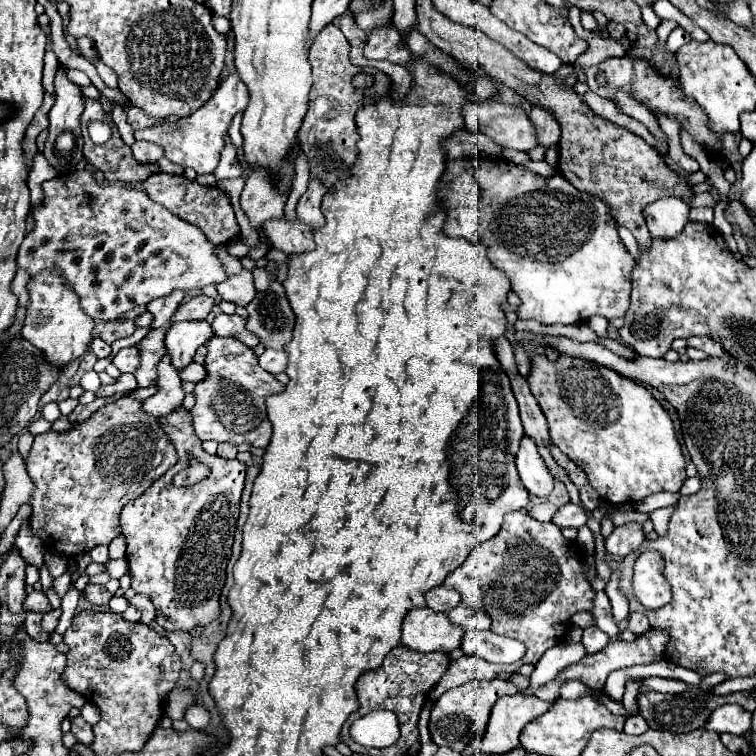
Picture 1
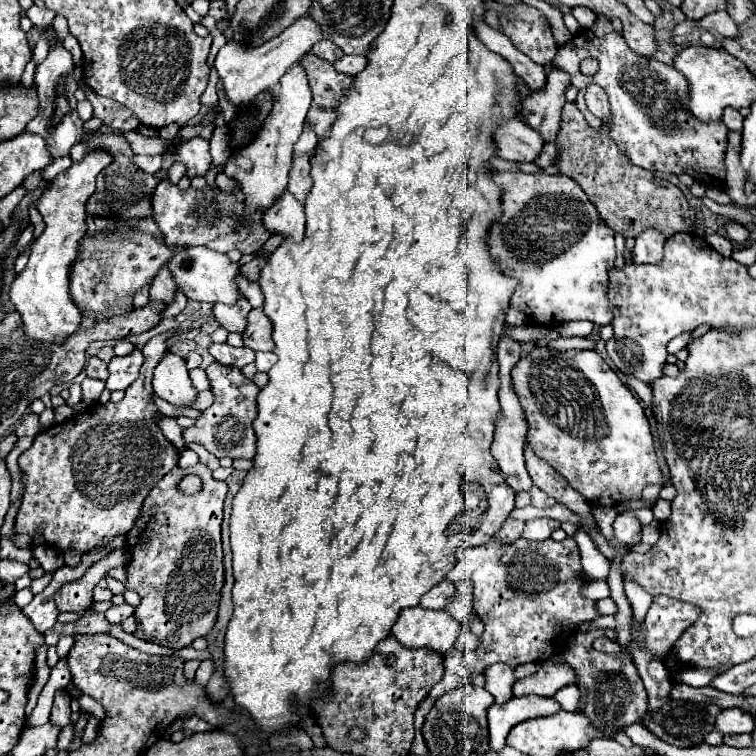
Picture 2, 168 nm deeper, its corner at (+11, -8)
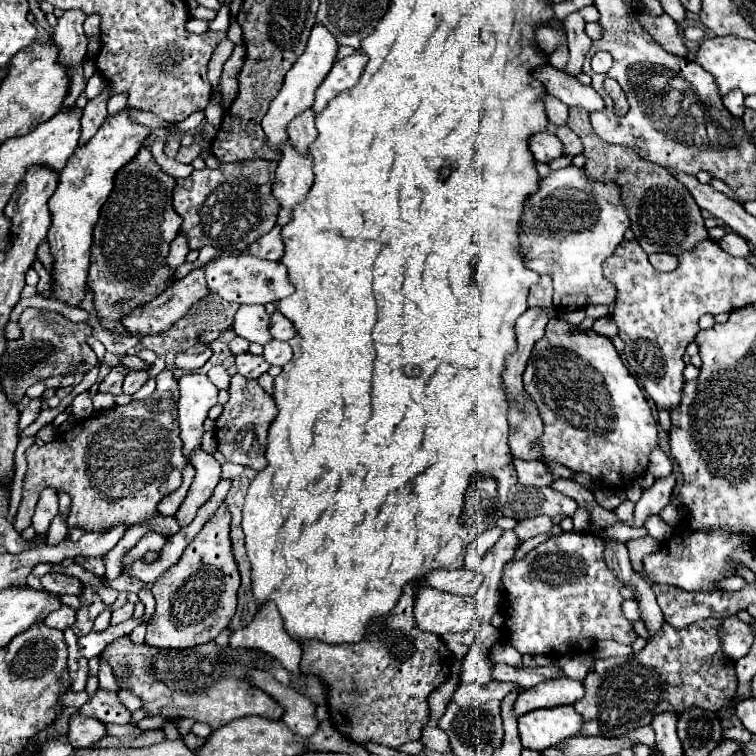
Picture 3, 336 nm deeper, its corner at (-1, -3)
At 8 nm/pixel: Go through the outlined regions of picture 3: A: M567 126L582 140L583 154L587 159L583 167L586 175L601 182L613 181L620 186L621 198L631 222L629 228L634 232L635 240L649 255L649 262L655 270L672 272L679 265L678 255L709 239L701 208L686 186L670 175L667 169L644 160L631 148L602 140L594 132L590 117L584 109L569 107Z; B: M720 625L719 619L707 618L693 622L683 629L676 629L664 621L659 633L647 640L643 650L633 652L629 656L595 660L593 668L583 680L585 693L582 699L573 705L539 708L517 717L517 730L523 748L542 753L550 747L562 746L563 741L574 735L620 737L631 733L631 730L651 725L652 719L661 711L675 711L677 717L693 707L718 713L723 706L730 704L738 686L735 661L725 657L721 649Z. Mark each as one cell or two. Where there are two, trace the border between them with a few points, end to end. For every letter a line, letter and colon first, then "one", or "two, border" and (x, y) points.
A: two, border (649, 255), (654, 252), (667, 252), (672, 253), (676, 257)
B: two, border (573, 705), (576, 713), (582, 719), (579, 734)

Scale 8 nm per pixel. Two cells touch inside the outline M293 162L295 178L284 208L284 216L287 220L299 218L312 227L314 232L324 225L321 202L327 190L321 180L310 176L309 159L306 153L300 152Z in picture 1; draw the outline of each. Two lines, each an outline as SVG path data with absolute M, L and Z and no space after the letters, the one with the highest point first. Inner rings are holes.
M300 152L300 155L294 160L295 178L293 178L291 194L287 198L287 204L284 208L284 216L287 220L296 219L296 207L303 193L308 189L310 176L309 159L306 153Z
M311 177L308 189L303 193L296 207L296 218L304 221L312 227L312 232L324 225L324 216L321 211L321 202L327 190L321 180Z

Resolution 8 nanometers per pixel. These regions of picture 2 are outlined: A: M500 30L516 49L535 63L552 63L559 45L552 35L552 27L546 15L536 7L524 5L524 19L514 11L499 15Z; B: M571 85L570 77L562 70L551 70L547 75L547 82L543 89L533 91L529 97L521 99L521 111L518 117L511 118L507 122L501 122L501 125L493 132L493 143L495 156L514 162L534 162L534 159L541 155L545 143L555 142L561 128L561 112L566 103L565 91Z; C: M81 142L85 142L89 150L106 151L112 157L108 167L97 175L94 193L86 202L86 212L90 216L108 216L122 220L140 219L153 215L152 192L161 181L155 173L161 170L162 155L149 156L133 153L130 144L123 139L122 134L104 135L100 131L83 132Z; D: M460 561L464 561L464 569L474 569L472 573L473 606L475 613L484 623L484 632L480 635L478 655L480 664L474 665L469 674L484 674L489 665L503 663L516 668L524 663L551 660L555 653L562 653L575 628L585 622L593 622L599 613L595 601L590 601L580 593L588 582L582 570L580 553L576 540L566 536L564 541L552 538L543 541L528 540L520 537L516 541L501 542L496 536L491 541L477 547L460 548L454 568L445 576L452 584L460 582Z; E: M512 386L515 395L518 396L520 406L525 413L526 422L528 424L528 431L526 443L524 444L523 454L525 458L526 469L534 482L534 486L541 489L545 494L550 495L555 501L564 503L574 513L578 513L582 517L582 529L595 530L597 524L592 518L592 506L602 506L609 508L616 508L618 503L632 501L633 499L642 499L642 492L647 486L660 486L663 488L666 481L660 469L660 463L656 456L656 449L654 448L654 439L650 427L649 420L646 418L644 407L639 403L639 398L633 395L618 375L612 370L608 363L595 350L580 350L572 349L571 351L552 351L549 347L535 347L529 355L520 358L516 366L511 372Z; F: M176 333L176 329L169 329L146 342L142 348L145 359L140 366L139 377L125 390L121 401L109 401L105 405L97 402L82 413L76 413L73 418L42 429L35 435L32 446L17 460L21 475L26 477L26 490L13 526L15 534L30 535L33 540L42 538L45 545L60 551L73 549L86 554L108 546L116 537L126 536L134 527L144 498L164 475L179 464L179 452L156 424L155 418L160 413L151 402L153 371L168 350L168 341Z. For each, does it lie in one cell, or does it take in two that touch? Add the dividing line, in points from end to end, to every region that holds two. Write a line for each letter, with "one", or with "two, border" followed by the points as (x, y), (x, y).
A: one
B: two, border (518, 117), (528, 124), (545, 142)
C: two, border (134, 153), (130, 159), (131, 161), (145, 172), (154, 174)
D: one
E: two, border (526, 443), (577, 490), (591, 506)
F: one

